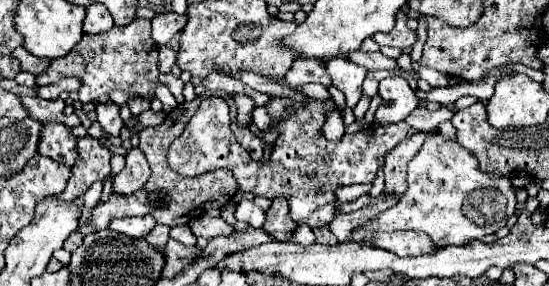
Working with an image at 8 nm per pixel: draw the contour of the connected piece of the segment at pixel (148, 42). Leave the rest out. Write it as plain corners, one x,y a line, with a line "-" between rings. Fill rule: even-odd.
136,19
132,25
114,25
106,33
84,35
82,41
64,57
50,61
50,69
36,77
36,85
50,85
62,77
78,77
82,81
80,101
100,101
112,91
126,91
130,95
150,95
158,87
158,47
150,35
150,21

